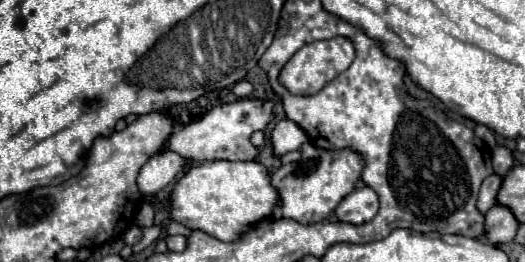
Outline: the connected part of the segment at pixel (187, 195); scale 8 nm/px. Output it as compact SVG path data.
M215 160L207 164L191 164L183 176L175 182L171 194L171 218L185 224L191 230L207 232L209 236L215 236L217 240L237 240L239 234L243 234L251 224L257 224L259 220L273 214L273 208L279 204L279 194L269 182L269 174L263 164L251 160L251 162L231 162L231 160Z

